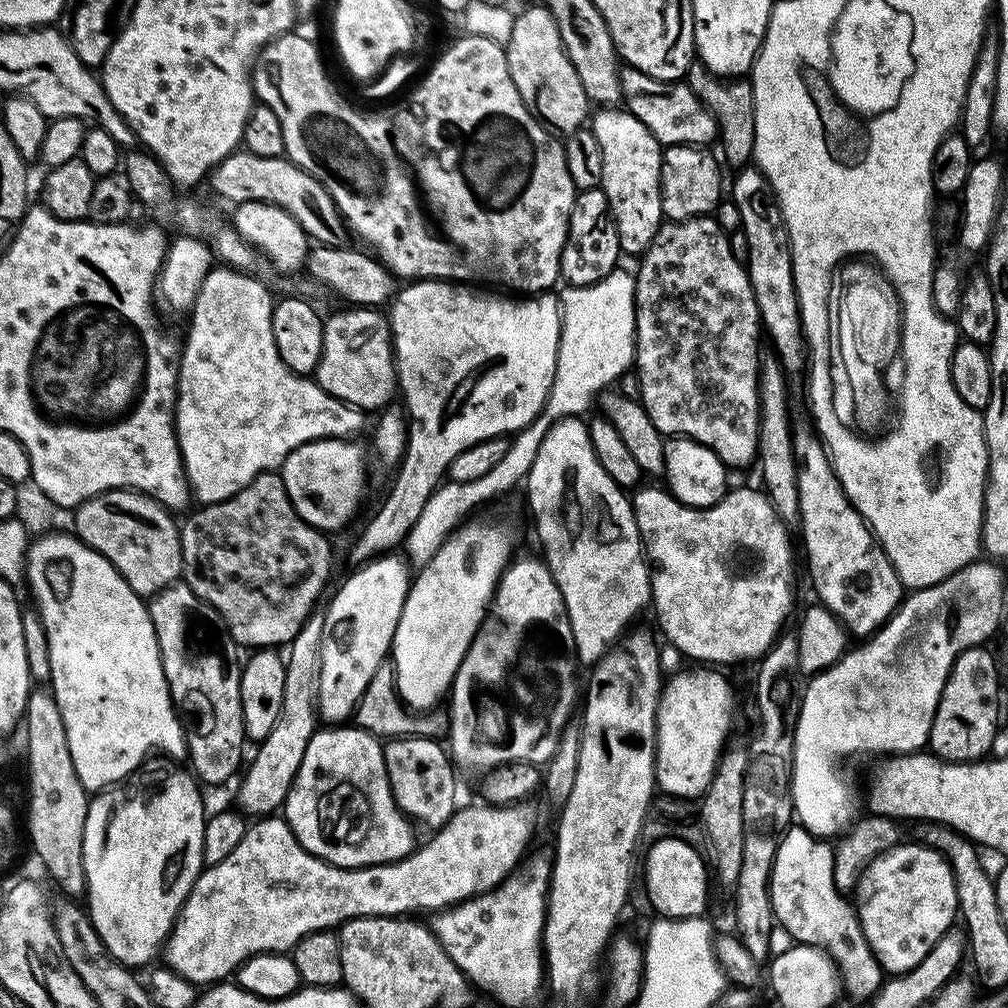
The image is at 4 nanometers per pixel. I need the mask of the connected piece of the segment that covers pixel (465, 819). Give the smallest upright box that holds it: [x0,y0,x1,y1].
[166,802,536,986]

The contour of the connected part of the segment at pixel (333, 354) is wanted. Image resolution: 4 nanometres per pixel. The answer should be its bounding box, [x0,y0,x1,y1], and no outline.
[314,306,397,410]

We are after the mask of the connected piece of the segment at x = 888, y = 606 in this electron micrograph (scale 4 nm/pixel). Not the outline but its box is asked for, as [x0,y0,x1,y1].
[791,431,902,638]

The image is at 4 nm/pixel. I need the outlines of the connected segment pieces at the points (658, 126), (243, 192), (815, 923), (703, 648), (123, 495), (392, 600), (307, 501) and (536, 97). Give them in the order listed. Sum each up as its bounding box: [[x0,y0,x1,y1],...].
[[620,66,717,146],[211,150,346,246],[768,824,884,998],[630,486,792,666],[74,490,182,598],[315,553,411,726],[280,437,364,532],[506,6,590,134]]

